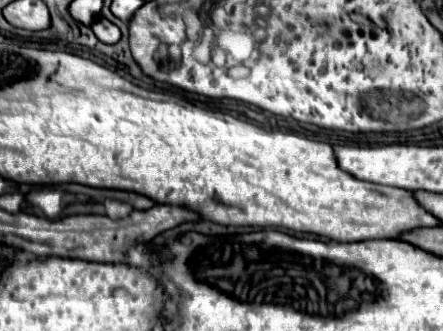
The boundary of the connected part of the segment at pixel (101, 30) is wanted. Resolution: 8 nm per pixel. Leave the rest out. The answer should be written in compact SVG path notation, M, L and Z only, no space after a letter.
M100 17L98 23L92 25L92 29L94 29L96 37L98 37L102 43L118 43L120 37L122 37L120 29L118 29L114 23L110 23L108 19L104 19L104 17Z

